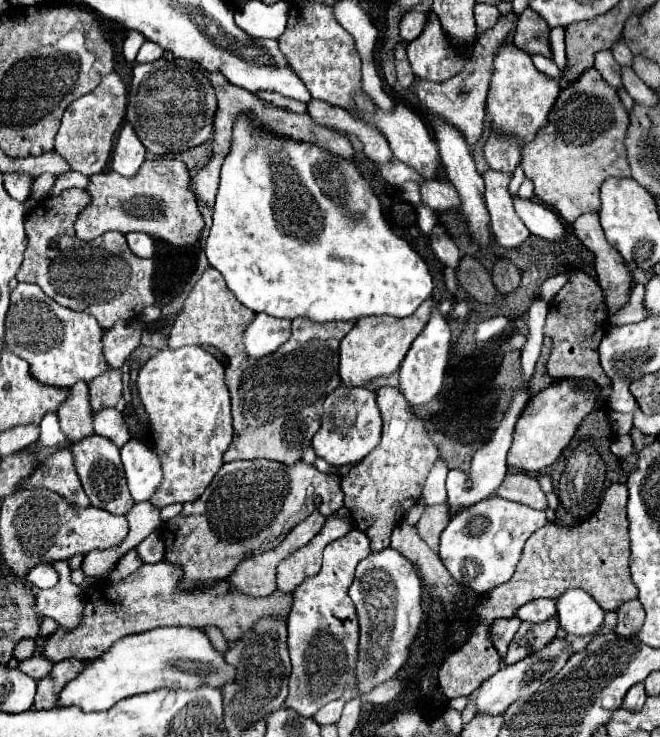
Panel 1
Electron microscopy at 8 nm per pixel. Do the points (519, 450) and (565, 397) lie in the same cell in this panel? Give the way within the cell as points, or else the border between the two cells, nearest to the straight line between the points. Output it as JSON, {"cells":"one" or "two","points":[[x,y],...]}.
{"cells":"one","points":[[566,397]]}

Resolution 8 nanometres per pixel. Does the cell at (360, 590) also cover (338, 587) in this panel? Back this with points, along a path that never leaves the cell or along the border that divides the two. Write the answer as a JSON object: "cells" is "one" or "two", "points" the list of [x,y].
{"cells":"two","points":[[356,670],[357,657],[359,656],[360,627],[359,620],[357,619],[357,610],[350,598],[349,589],[354,581],[358,564],[371,552]]}

